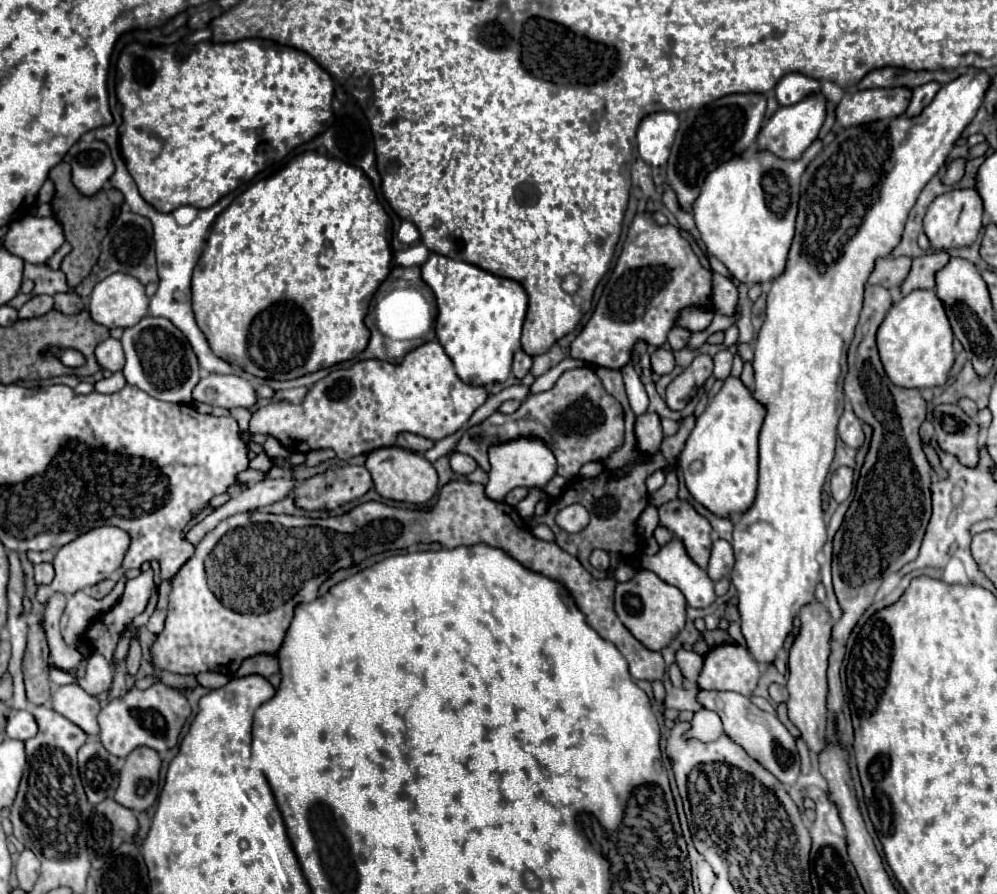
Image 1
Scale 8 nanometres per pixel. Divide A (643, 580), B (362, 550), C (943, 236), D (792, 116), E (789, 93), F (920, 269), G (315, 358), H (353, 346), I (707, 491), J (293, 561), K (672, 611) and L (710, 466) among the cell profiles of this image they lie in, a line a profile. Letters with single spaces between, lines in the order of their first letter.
A K
B J
C
D
E
F
G H
I L

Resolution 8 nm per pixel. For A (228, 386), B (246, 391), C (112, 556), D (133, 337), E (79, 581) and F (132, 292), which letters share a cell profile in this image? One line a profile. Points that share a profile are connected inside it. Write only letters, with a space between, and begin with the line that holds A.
A B
C E
D
F

